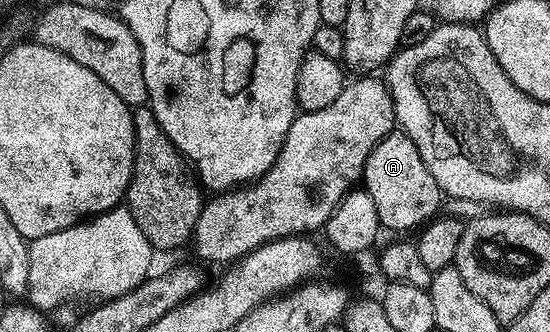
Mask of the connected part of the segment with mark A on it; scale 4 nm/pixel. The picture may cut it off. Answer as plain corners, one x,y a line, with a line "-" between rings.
400,132
388,134
367,156
363,188
375,200
375,212
379,212
382,227
388,230
413,230
424,227
442,209
443,195
435,176
427,172
419,148

